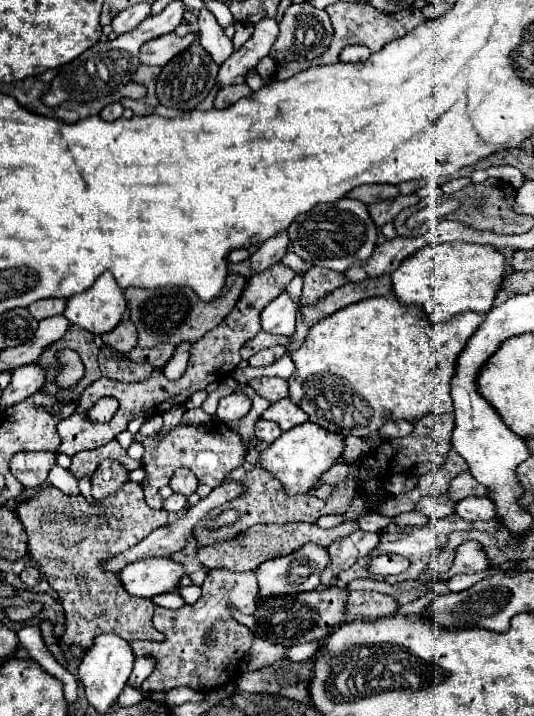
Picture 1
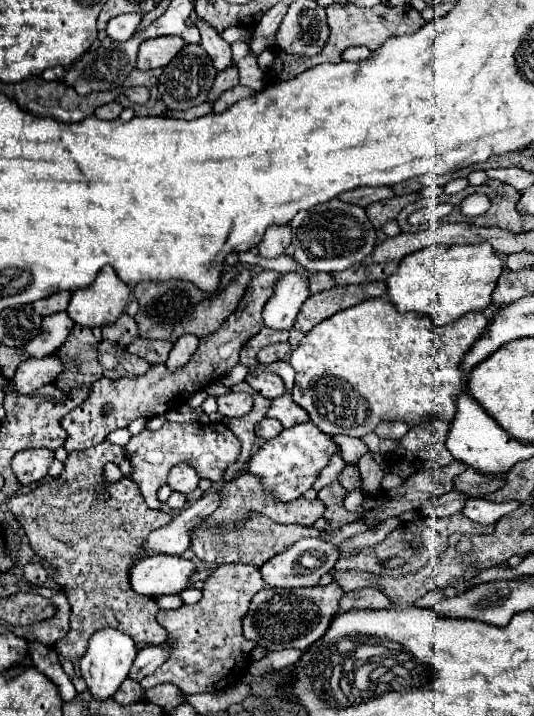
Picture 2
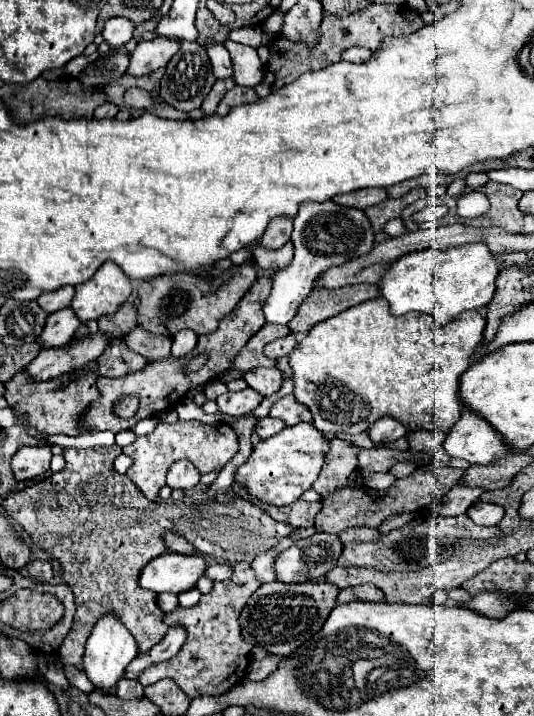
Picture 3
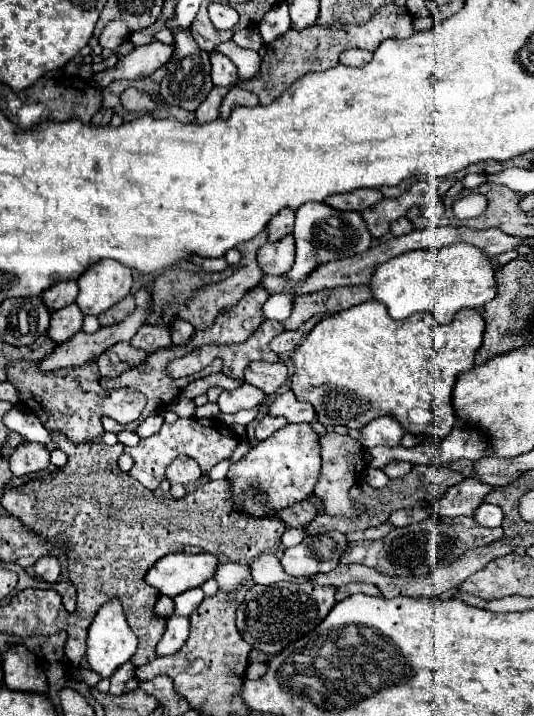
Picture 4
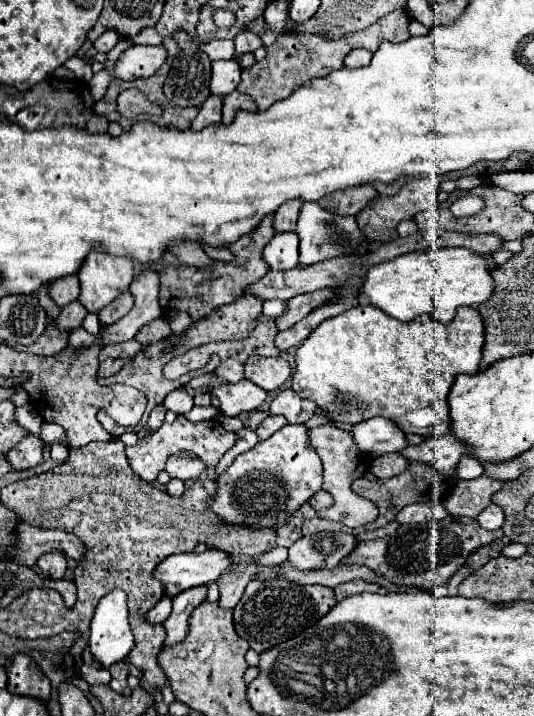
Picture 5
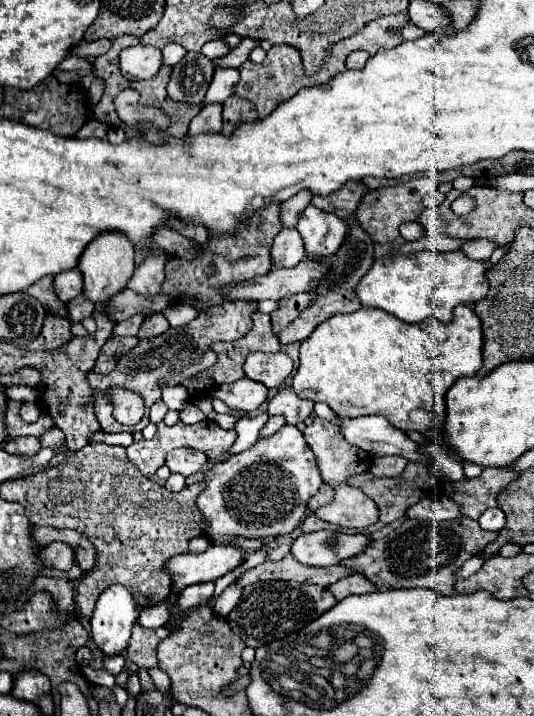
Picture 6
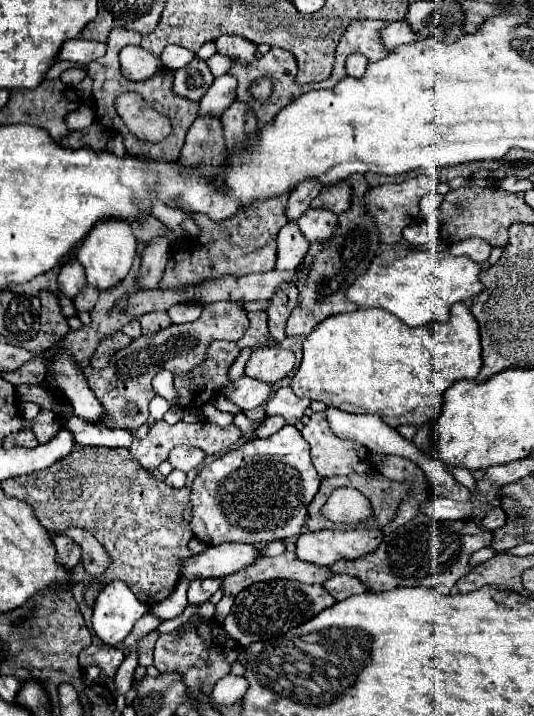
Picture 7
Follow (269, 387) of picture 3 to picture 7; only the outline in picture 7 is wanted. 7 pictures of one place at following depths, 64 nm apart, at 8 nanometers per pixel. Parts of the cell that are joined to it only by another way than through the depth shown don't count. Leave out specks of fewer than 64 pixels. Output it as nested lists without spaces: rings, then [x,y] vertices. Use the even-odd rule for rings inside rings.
[[[280,346],[276,348],[258,348],[250,354],[246,362],[244,374],[250,378],[258,378],[268,384],[276,384],[284,376],[288,376],[294,368],[294,352],[284,350]]]

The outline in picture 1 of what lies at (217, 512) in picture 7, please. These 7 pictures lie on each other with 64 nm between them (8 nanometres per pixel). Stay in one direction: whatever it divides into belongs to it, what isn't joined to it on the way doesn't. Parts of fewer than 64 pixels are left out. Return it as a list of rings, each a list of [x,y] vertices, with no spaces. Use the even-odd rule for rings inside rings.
[[[304,422],[290,428],[288,432],[282,432],[278,442],[270,444],[260,454],[258,464],[270,470],[284,484],[288,494],[302,494],[302,492],[308,492],[332,464],[336,464],[336,460],[344,452],[344,446],[346,446],[344,436],[322,430],[320,426],[314,426],[312,422]]]

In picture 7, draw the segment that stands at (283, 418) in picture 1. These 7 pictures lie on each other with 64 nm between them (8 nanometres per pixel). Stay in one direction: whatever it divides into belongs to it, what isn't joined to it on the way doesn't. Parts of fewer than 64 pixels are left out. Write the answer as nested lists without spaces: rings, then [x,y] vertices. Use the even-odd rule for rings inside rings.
[[[290,386],[278,388],[274,396],[266,402],[268,416],[284,416],[286,424],[298,424],[304,416],[304,410],[310,406],[308,398],[298,398]]]

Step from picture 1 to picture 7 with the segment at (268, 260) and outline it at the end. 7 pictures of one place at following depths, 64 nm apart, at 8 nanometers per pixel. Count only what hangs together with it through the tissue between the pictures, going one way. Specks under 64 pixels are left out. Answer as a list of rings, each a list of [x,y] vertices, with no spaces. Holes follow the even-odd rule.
[[[304,180],[288,198],[288,206],[286,206],[286,218],[288,220],[298,220],[300,214],[304,214],[304,210],[310,206],[312,198],[320,192],[320,184],[314,180]]]

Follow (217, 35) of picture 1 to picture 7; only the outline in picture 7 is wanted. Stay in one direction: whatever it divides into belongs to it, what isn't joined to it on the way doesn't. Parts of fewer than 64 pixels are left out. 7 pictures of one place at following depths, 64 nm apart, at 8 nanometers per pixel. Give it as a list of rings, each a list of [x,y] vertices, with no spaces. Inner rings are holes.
[[[222,74],[214,78],[212,86],[200,100],[200,114],[222,116],[222,110],[236,100],[236,78],[232,74]]]

